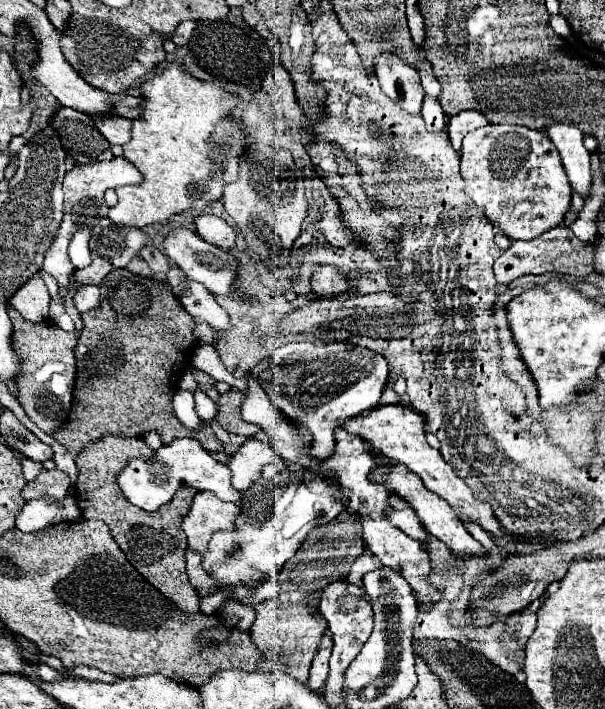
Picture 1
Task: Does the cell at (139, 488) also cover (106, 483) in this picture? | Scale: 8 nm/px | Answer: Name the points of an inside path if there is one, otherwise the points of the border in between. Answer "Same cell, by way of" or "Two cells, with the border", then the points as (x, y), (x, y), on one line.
Two cells, with the border (126, 467), (123, 467), (122, 472), (119, 473), (119, 487), (122, 489), (123, 495), (130, 501), (130, 504), (134, 504), (135, 507), (142, 508)

